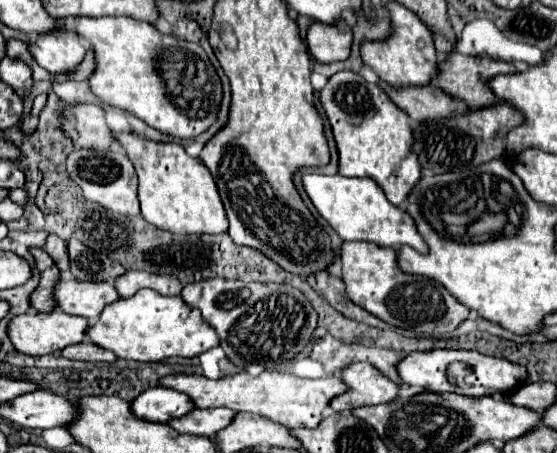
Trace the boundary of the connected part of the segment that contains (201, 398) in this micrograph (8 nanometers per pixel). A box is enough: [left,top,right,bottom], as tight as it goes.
[160,370,348,428]

